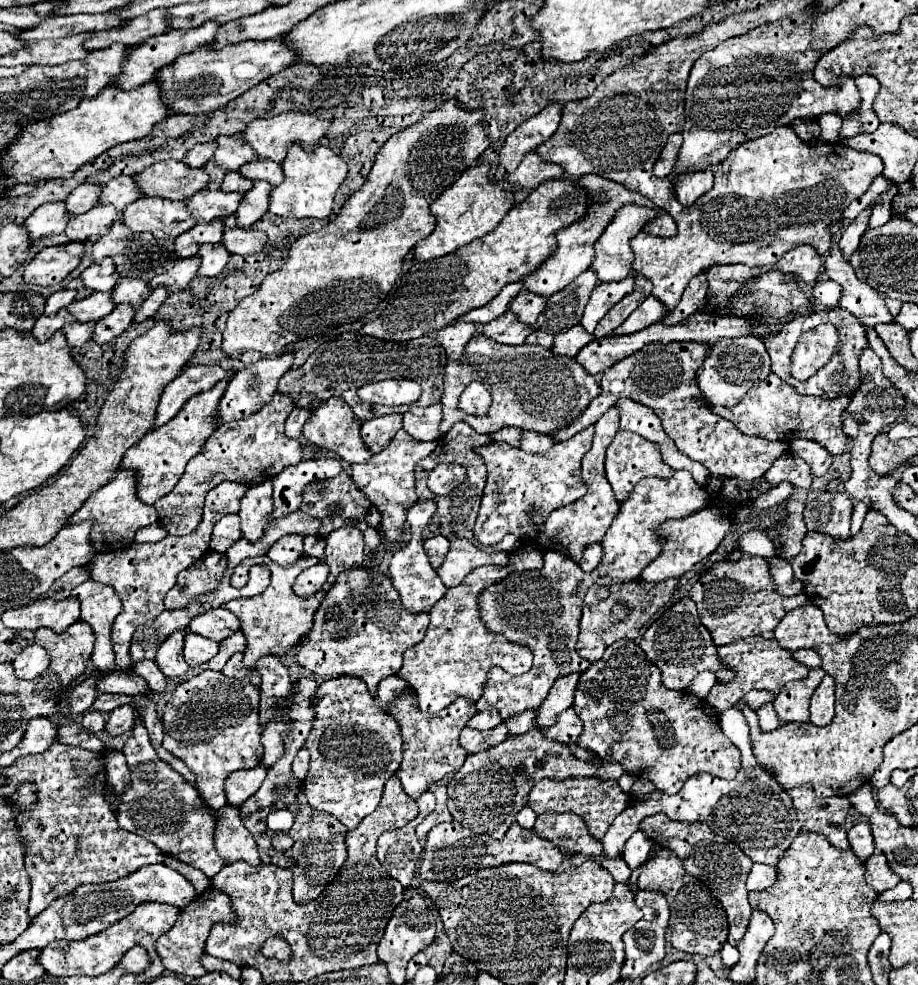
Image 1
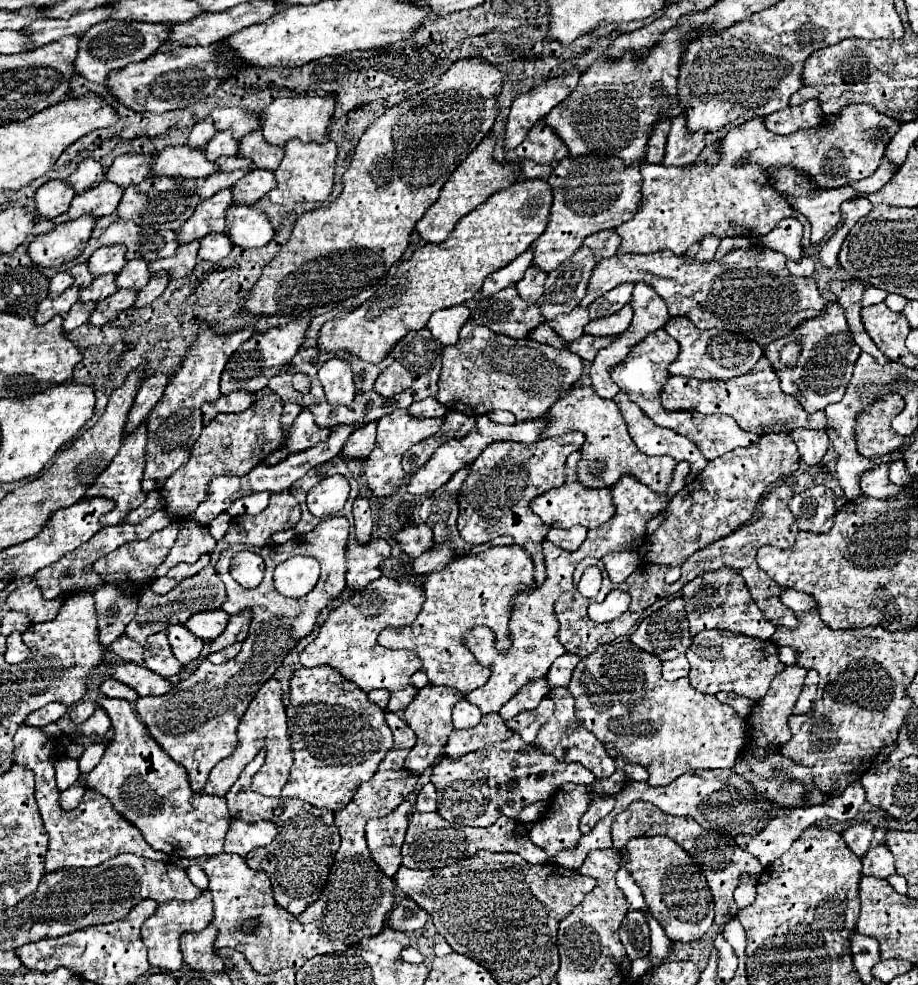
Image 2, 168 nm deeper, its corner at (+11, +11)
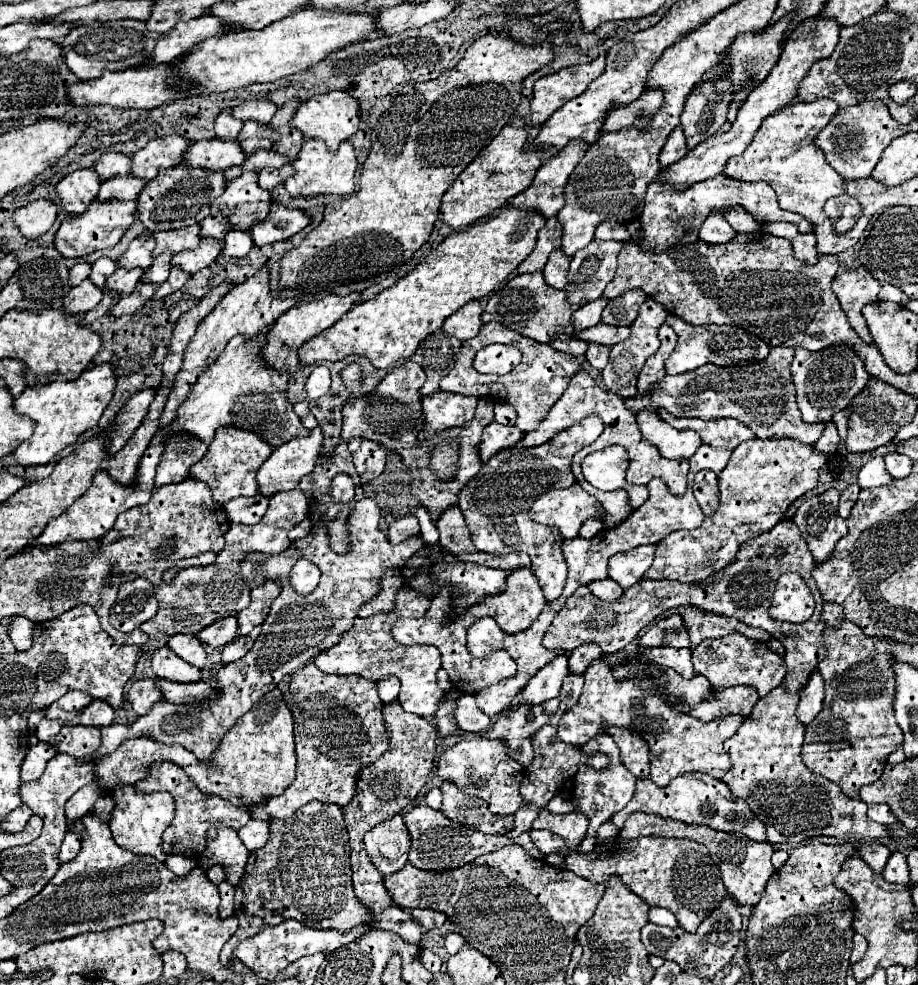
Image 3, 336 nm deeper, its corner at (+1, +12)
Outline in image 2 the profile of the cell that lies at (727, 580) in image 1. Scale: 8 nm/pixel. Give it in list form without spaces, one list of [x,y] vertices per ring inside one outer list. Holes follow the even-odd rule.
[[[724,567],[720,571],[712,571],[712,573],[704,573],[702,577],[696,577],[692,583],[688,583],[682,589],[682,599],[684,599],[684,611],[692,635],[704,629],[724,629],[724,631],[770,641],[772,633],[776,631],[776,627],[764,619],[764,613],[752,601],[742,577],[732,569]]]

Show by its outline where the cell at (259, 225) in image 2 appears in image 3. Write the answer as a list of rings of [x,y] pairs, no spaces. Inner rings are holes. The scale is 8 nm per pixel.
[[[280,204],[270,206],[270,214],[262,224],[250,228],[256,246],[266,246],[278,240],[286,240],[310,224],[310,216],[296,208],[286,208]]]

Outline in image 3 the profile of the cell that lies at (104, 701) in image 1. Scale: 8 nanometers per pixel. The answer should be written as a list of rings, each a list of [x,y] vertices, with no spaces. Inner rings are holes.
[[[136,680],[132,682],[126,700],[132,704],[136,714],[146,714],[150,710],[150,706],[158,700],[162,700],[162,694],[158,692],[158,686],[154,684],[154,680]]]

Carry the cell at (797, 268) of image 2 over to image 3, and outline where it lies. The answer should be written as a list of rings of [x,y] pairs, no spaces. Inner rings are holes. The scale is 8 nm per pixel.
[[[798,234],[796,242],[792,242],[792,246],[794,246],[794,256],[798,260],[802,260],[802,262],[806,262],[810,266],[818,264],[820,254],[816,250],[816,238],[814,238],[814,234]]]

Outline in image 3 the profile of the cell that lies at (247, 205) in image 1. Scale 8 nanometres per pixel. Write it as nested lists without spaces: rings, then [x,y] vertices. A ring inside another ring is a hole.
[[[286,164],[286,166],[282,166],[280,170],[272,170],[272,168],[264,168],[262,172],[260,172],[260,180],[258,180],[258,184],[264,188],[264,190],[272,190],[272,188],[276,188],[278,184],[282,184],[288,176],[292,176],[292,166],[290,164]]]

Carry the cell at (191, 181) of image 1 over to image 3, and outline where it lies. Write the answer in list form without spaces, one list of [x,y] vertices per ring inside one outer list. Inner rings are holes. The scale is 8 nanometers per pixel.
[[[200,140],[194,142],[188,152],[182,156],[182,164],[190,168],[206,168],[212,172],[226,170],[230,166],[242,164],[246,154],[242,152],[240,144],[236,140]]]

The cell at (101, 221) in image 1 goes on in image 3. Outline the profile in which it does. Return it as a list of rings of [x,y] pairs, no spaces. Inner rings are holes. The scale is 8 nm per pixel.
[[[120,176],[120,178],[110,178],[100,186],[100,192],[96,196],[98,202],[108,202],[108,200],[136,200],[140,190],[146,186],[146,182],[138,180],[136,176]]]

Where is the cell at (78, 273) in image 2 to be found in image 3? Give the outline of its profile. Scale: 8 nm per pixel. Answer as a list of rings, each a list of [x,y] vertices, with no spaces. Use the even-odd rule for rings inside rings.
[[[98,258],[98,260],[92,264],[90,280],[92,280],[98,288],[102,288],[104,282],[106,282],[106,278],[108,278],[110,274],[114,274],[114,270],[116,270],[114,260],[110,260],[110,258]]]

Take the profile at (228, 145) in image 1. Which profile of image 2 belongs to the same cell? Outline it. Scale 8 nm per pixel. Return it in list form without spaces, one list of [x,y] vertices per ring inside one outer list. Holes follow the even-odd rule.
[[[230,107],[230,109],[214,109],[210,115],[214,119],[216,129],[218,131],[232,129],[234,139],[242,139],[244,135],[260,127],[260,111]]]

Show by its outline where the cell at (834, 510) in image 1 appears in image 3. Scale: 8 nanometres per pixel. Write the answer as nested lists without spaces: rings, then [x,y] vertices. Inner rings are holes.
[[[830,488],[818,496],[806,498],[794,514],[794,520],[816,562],[830,556],[834,544],[846,536],[844,518],[838,514],[838,500],[840,492]]]

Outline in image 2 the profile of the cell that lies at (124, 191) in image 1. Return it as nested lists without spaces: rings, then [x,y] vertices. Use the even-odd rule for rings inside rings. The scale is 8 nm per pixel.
[[[126,153],[114,159],[114,163],[108,167],[106,179],[120,187],[138,185],[148,175],[152,175],[150,165],[152,165],[152,153],[142,153],[142,155]]]

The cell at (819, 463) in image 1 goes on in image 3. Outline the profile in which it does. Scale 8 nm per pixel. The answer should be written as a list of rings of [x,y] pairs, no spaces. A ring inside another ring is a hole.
[[[828,422],[826,428],[824,428],[824,432],[822,432],[822,436],[820,436],[820,440],[814,442],[812,446],[818,452],[822,452],[822,454],[834,454],[836,452],[836,446],[838,446],[838,440],[840,440],[838,438],[838,430],[834,428],[832,422]]]

